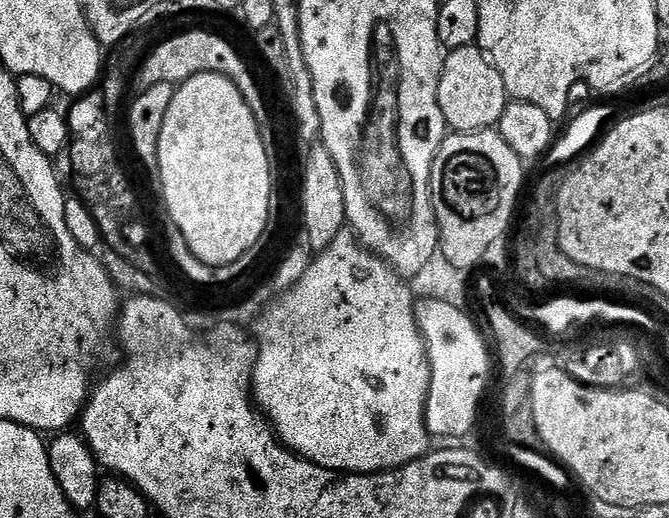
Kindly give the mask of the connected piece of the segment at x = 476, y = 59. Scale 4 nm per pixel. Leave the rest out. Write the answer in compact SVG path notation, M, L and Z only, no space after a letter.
M479 47L459 48L448 52L438 86L438 106L444 115L444 123L453 133L482 132L499 125L502 110L510 103L502 74Z

